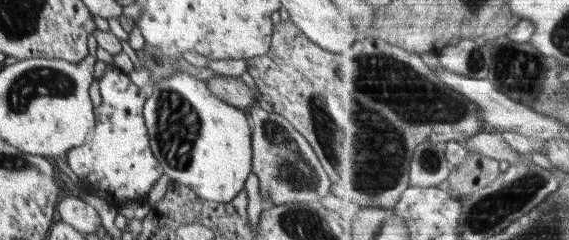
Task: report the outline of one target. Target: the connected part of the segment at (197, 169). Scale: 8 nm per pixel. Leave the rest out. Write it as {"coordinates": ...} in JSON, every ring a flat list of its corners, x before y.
{"coordinates":[[177,72,173,75,167,76,166,78,156,79,147,91,148,94,142,112,148,130,150,146,154,156,163,166,164,173,169,176,169,179,187,186,190,190,195,191,201,199,217,201,217,203,229,203,229,201,231,201,239,191,241,191,241,193,245,193,245,181,247,181,247,177,249,177,249,173,252,171,252,131,249,128,249,121,247,121,247,116,249,115,248,112,225,103,210,90,207,81,203,81,188,73]]}

